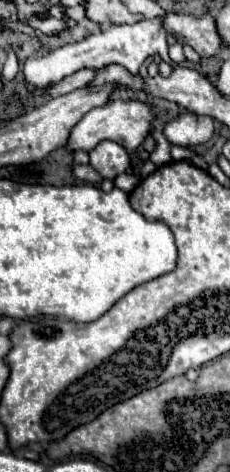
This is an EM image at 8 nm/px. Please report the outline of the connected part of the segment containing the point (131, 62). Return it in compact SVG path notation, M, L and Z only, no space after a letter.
M142 20L138 24L114 24L114 26L104 26L102 32L88 36L82 42L72 42L66 46L60 46L44 56L38 58L28 58L24 62L24 80L28 86L38 86L44 88L48 84L60 82L62 78L82 70L82 68L104 68L108 64L120 64L126 66L132 74L138 74L140 66L152 58L160 56L164 62L170 62L168 58L168 44L166 44L166 32L162 28L162 20Z

